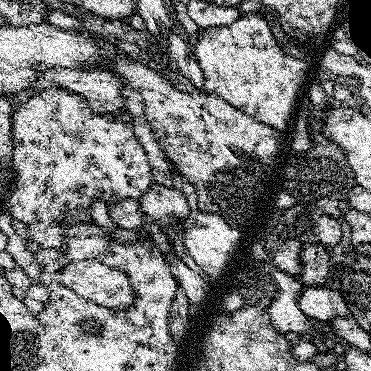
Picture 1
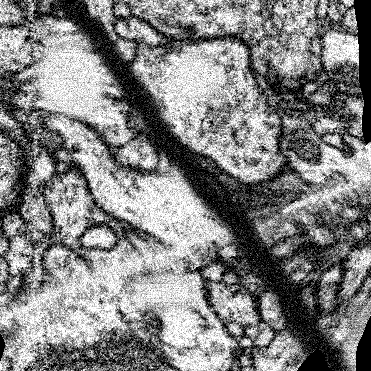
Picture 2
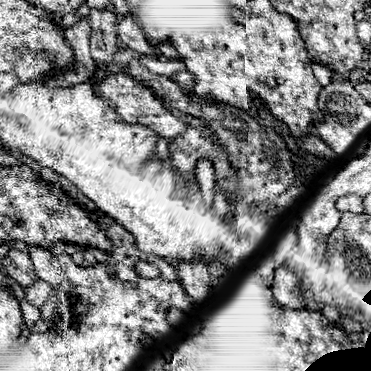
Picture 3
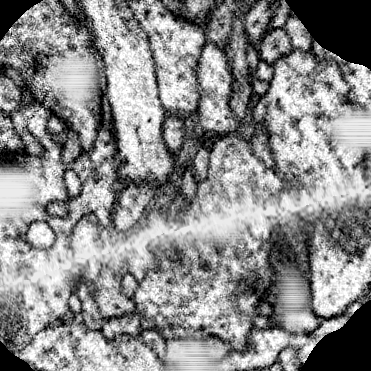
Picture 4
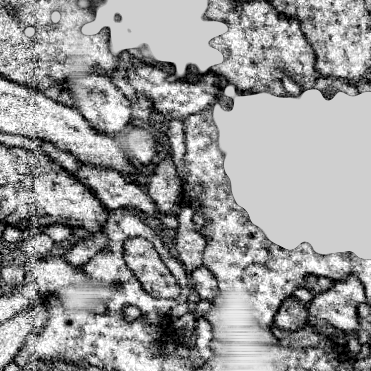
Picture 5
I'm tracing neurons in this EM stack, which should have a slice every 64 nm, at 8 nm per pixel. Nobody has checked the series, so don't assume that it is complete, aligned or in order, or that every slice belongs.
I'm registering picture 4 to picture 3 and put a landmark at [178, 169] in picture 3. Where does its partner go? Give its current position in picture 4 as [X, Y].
[185, 145]

